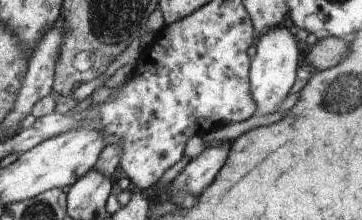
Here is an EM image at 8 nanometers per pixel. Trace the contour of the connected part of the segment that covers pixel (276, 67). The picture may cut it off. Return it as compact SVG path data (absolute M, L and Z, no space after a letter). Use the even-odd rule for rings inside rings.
M278 27L274 31L268 31L257 43L257 54L252 60L250 69L250 91L256 101L257 113L270 115L276 111L276 107L284 100L282 97L290 91L294 83L294 73L298 65L298 45L292 33L284 27Z

